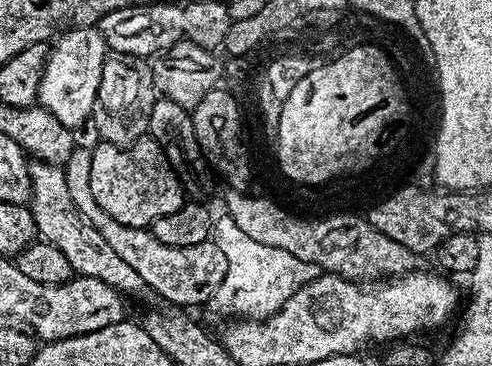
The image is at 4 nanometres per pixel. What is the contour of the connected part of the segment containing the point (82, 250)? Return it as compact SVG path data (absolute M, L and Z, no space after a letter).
M33 160L28 167L30 183L32 184L32 199L30 208L34 215L37 234L43 240L48 241L66 259L70 259L70 267L73 274L90 279L102 279L110 287L114 287L119 293L131 295L131 293L145 292L146 286L142 275L121 259L114 252L114 247L102 239L100 232L78 211L78 207L70 199L70 187L66 187L66 175L63 168L51 165L45 161Z

